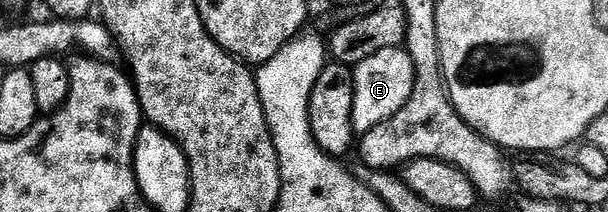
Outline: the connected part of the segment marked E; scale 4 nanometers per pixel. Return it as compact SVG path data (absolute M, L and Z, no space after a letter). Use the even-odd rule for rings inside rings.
M403 47L382 50L354 68L355 100L353 101L353 125L356 136L370 135L376 127L387 123L407 104L415 91L415 70L409 53Z

